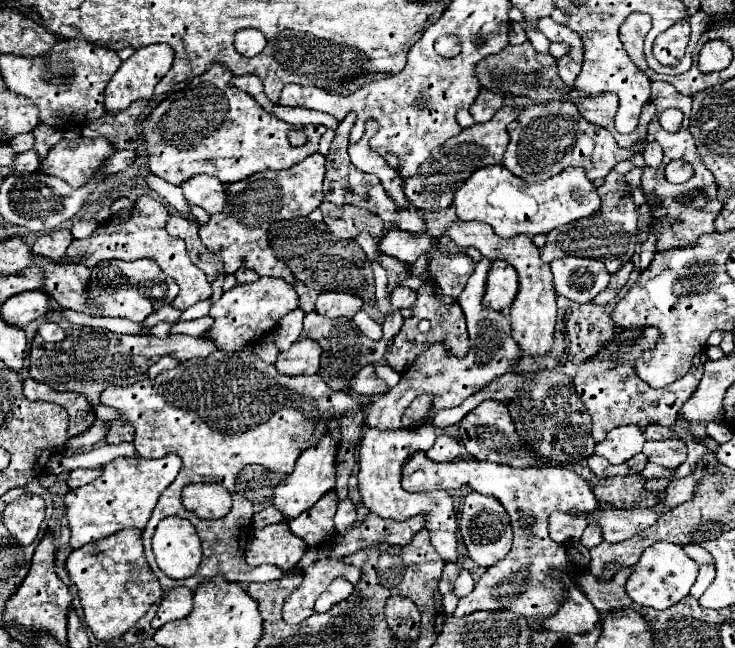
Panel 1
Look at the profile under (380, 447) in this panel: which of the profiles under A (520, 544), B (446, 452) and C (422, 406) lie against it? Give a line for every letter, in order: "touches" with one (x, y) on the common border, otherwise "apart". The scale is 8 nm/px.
A: touches (416, 492)
B: touches (432, 444)
C: touches (414, 428)

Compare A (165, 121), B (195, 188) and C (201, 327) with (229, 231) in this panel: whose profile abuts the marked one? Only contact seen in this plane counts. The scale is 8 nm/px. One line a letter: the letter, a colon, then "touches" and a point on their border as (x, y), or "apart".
A: touches (273, 169)
B: touches (225, 204)
C: apart

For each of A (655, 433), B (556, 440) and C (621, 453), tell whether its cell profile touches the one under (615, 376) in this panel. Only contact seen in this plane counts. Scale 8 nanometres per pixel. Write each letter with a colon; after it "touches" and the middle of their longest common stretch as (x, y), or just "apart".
A: touches (658, 424)
B: touches (585, 410)
C: touches (620, 426)

